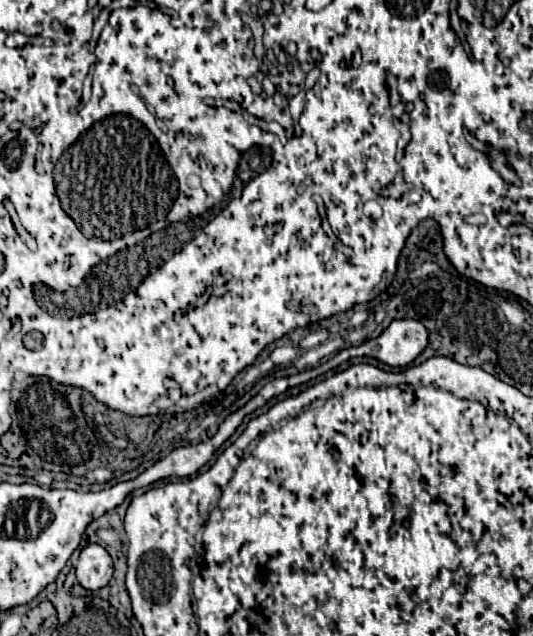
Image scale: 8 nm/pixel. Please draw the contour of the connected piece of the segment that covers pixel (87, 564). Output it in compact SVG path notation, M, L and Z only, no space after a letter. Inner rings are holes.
M87 544L75 566L77 580L87 590L99 590L107 586L113 576L113 562L109 552L99 544Z

